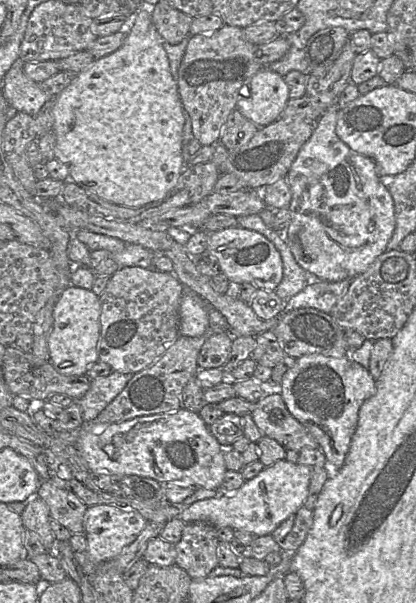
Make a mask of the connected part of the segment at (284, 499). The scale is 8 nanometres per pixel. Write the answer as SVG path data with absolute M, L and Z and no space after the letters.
M285 459L265 467L250 480L230 495L197 501L186 507L179 519L185 523L205 522L215 527L230 527L249 532L254 536L271 535L271 533L290 515L295 514L308 495L311 468Z

